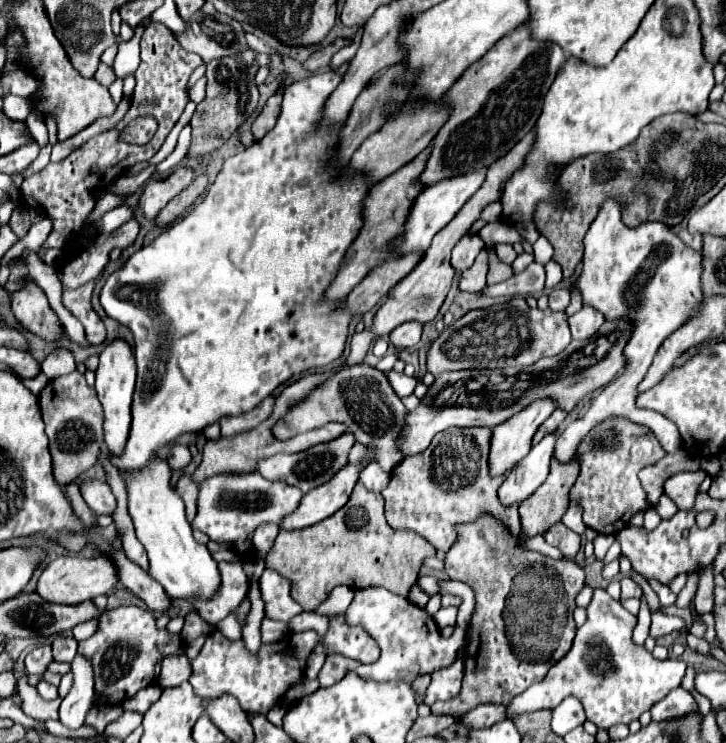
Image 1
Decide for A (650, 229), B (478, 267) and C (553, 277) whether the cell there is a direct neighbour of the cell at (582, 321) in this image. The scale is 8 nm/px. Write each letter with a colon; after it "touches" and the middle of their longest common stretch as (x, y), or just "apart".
A: touches (595, 309)
B: apart
C: apart

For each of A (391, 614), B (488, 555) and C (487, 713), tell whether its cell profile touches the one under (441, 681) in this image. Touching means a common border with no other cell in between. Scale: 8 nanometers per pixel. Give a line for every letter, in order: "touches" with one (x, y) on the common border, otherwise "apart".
A: touches (445, 667)
B: touches (460, 687)
C: apart

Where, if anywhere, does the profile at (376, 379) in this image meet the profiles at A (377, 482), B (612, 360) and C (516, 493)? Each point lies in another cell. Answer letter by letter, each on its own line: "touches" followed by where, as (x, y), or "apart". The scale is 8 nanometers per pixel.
A: touches (382, 468)
B: touches (401, 433)
C: apart

